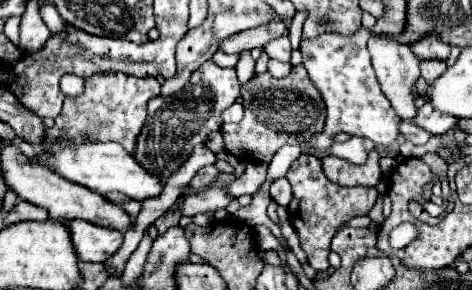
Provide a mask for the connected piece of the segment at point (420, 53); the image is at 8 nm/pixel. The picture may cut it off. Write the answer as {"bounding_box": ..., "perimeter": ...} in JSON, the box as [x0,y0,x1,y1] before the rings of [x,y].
{"bounding_box":[412,38,450,60],"perimeter":[[[422,38],[422,42],[412,46],[412,52],[418,60],[448,60],[450,46],[442,46],[436,38]]]}

